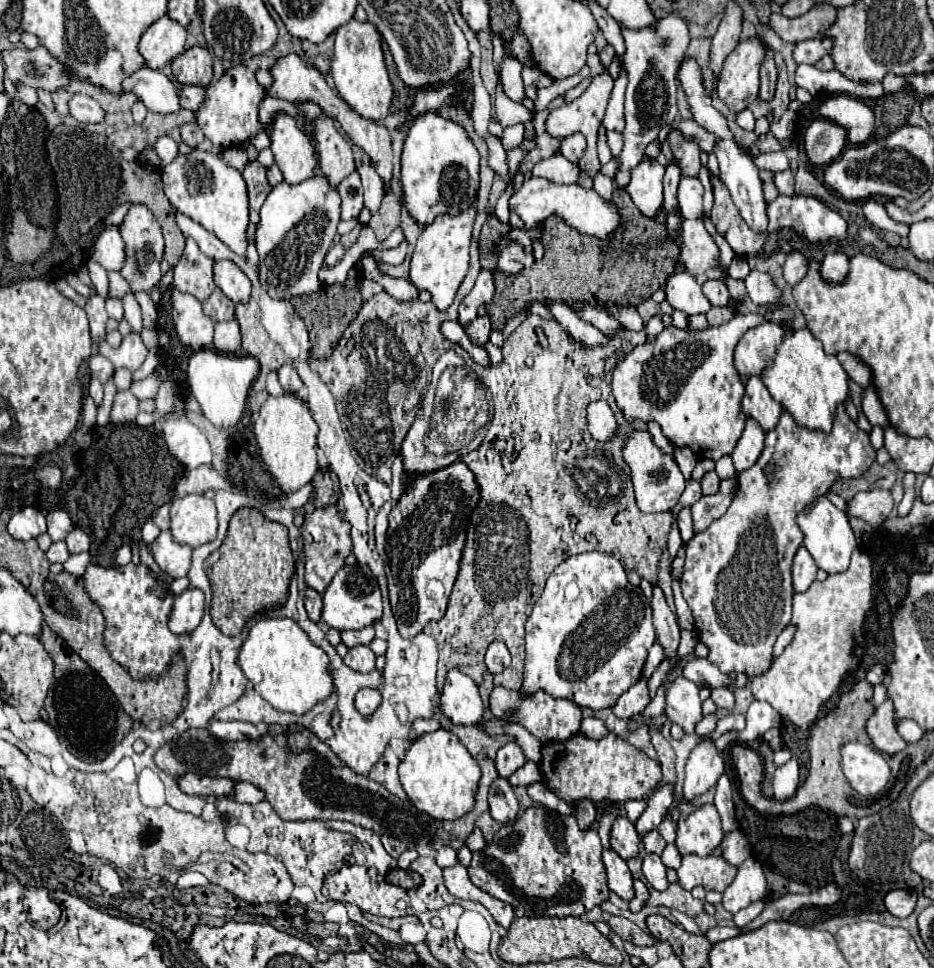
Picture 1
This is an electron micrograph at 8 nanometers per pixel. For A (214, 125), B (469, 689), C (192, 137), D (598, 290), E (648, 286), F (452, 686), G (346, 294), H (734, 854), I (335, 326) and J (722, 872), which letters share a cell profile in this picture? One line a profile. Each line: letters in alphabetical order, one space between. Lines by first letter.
A
B F
C
D E
G I
H
J

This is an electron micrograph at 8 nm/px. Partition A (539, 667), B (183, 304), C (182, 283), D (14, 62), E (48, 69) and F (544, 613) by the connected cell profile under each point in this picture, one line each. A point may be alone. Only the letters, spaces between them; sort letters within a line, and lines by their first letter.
A F
B
C
D E

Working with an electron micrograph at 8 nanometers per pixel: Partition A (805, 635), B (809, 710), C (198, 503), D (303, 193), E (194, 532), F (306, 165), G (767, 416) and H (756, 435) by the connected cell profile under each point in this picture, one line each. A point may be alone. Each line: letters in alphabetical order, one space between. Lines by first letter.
A B
C E
D
F
G
H

